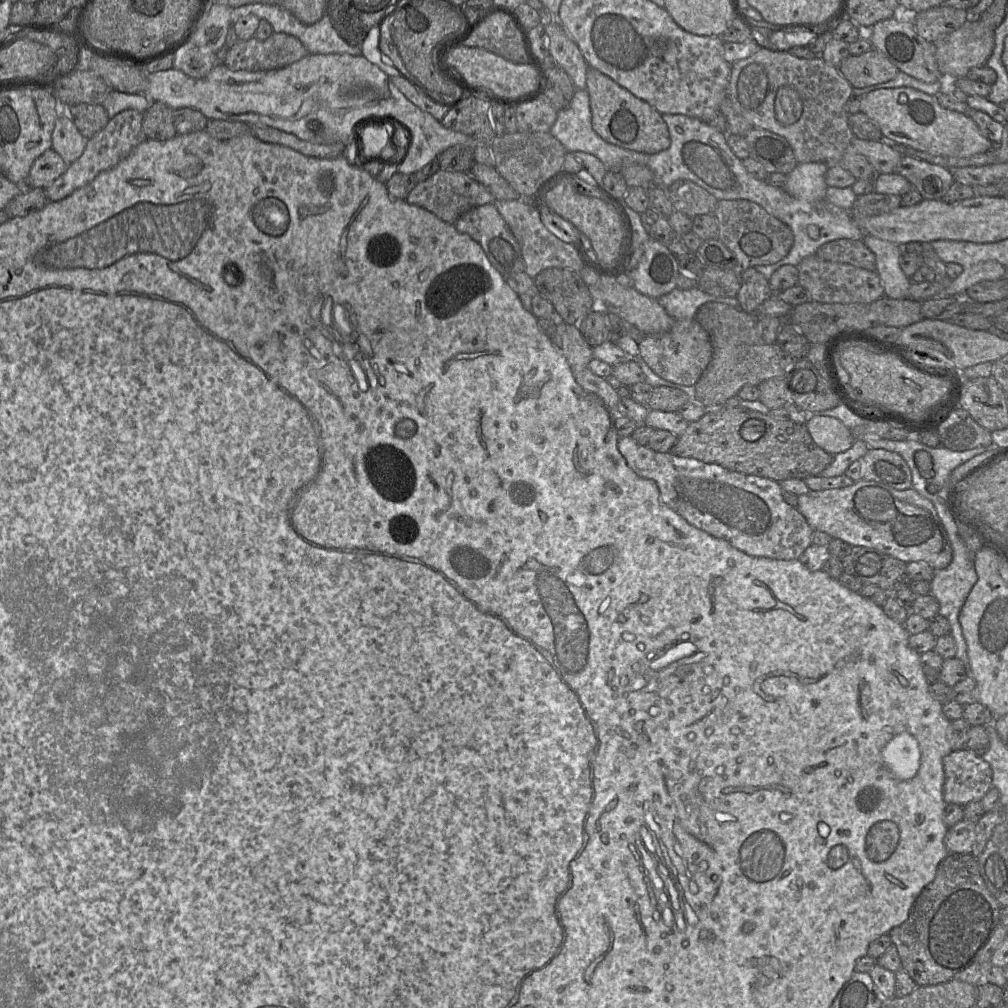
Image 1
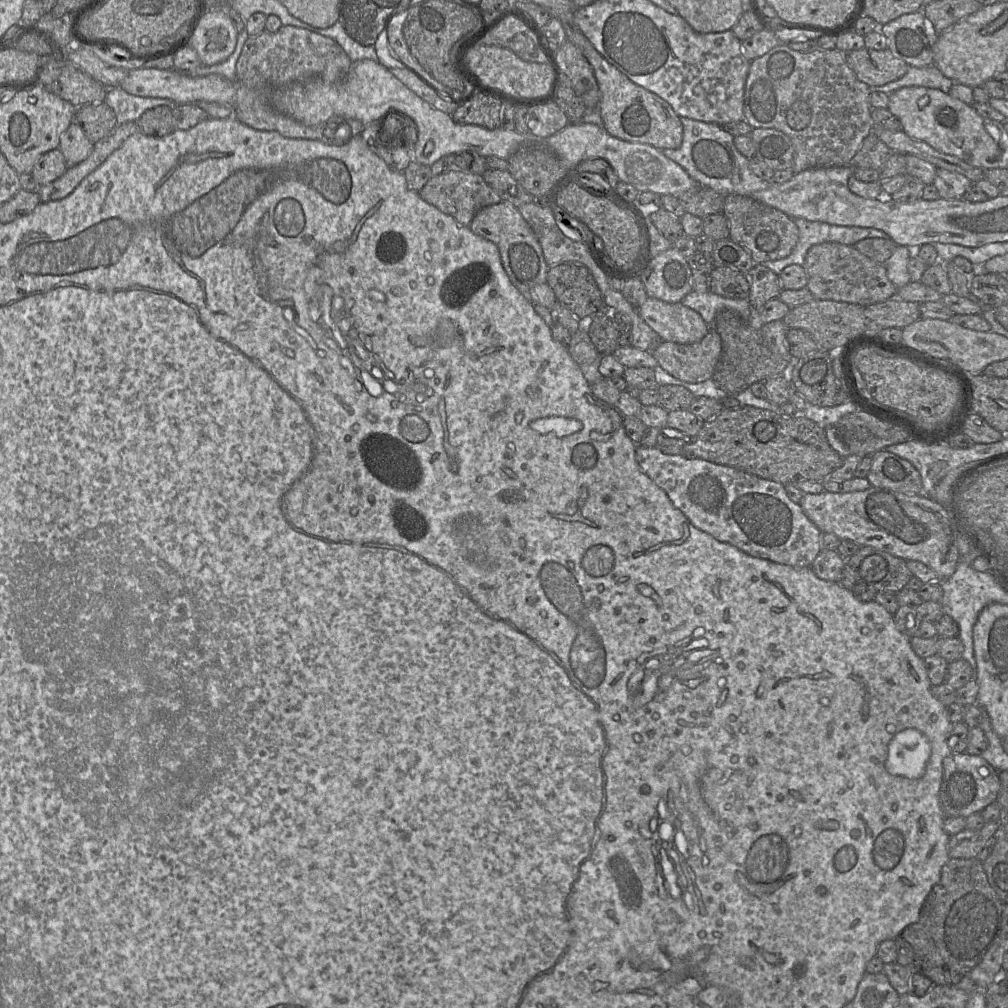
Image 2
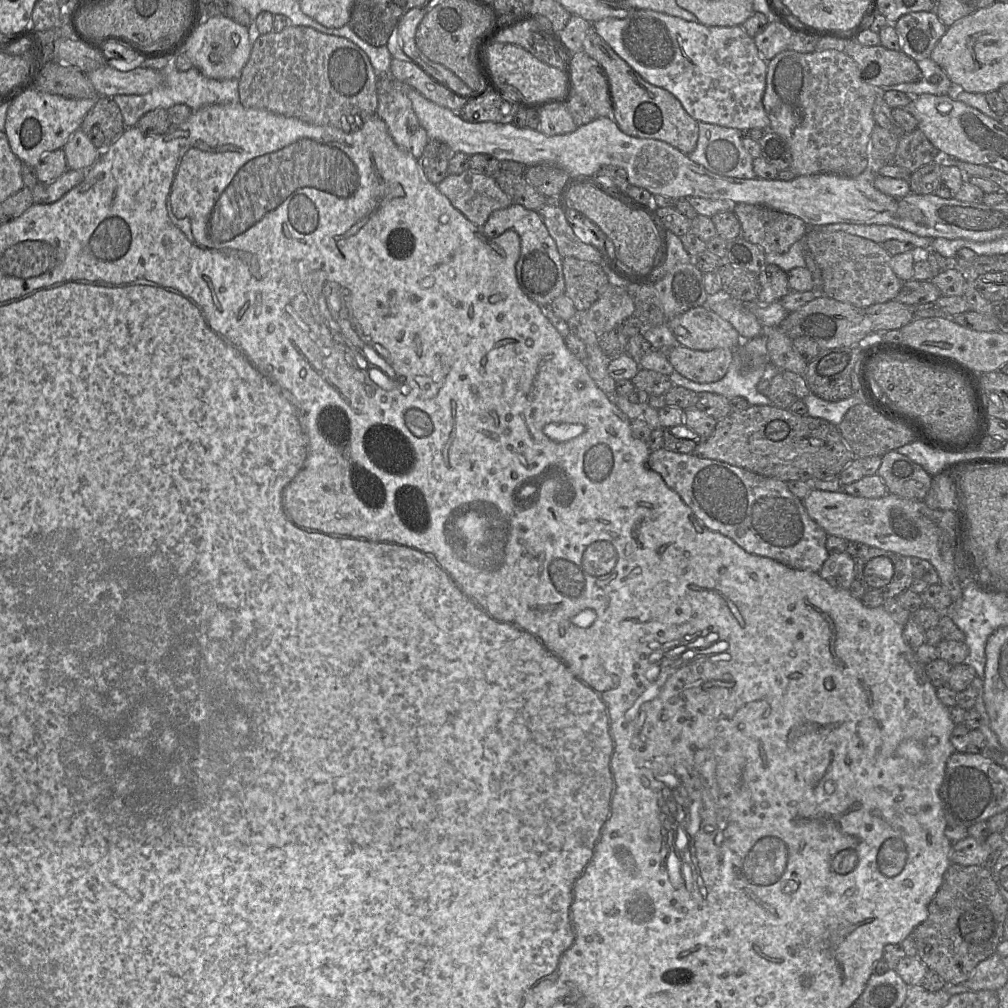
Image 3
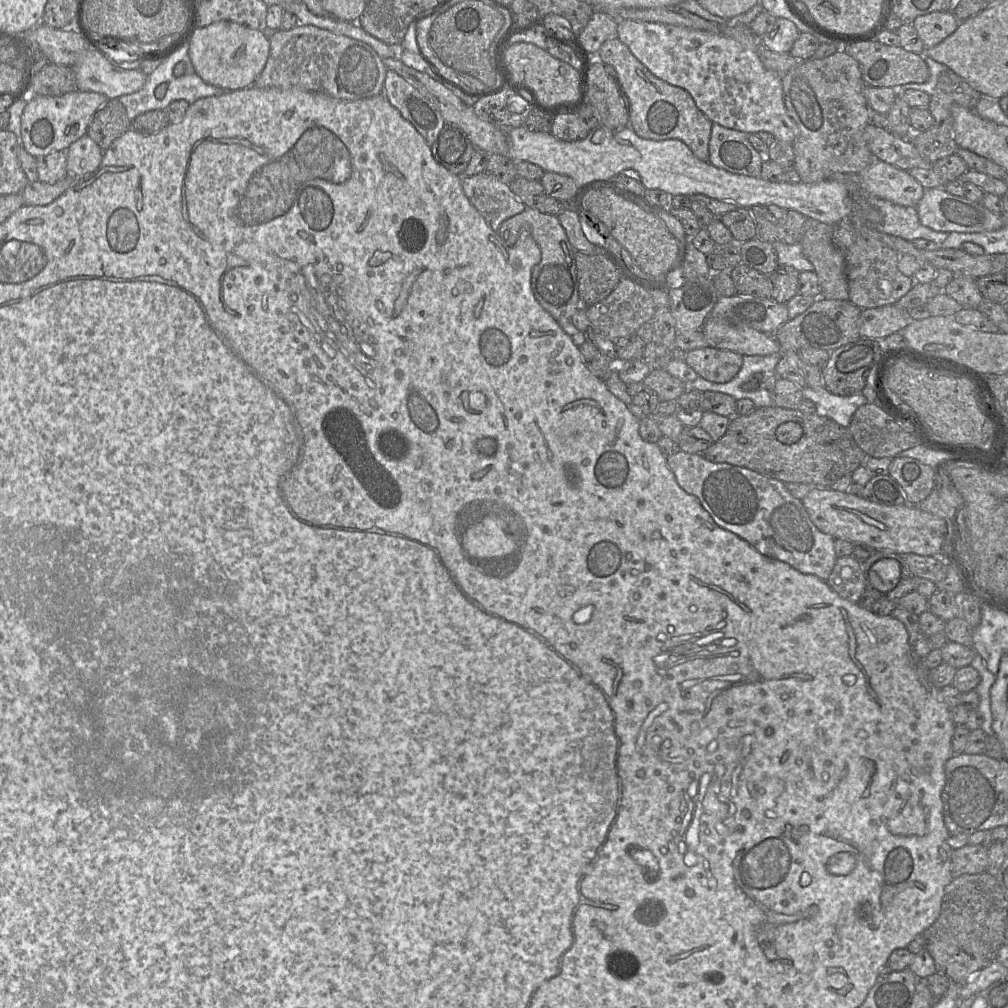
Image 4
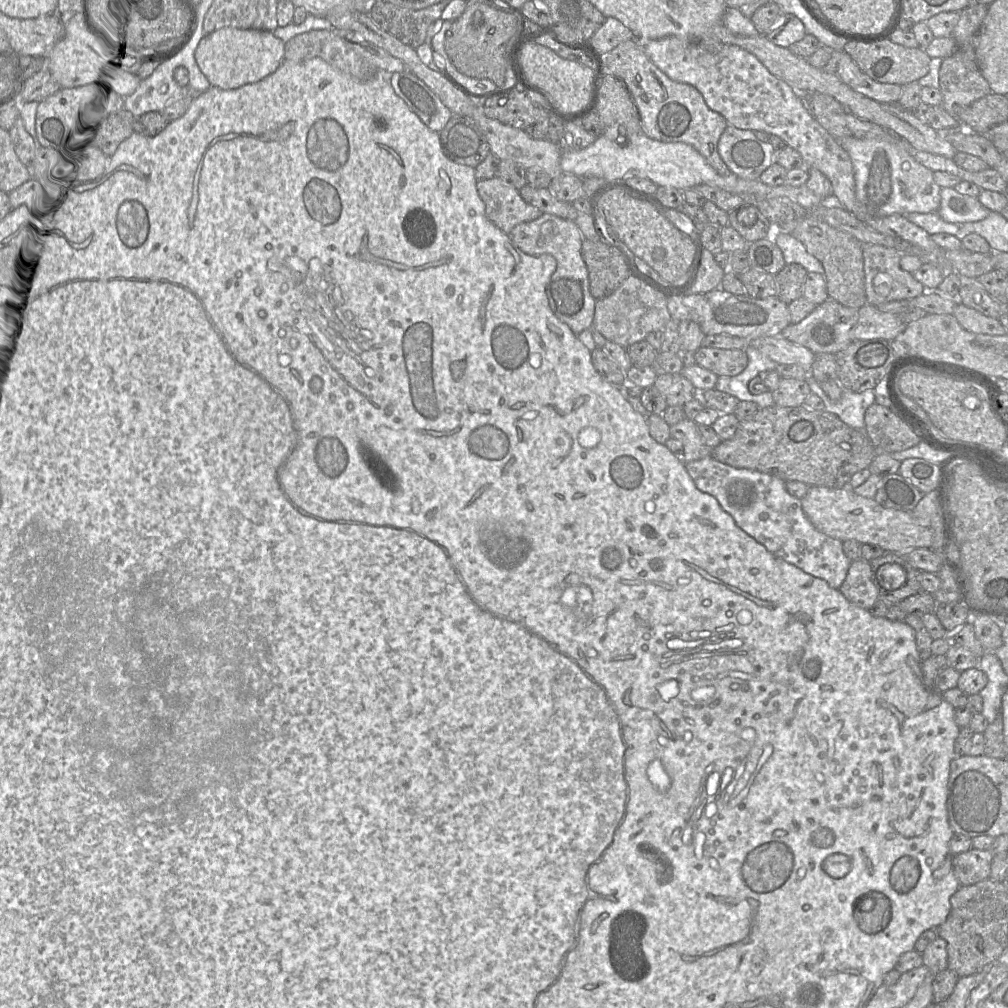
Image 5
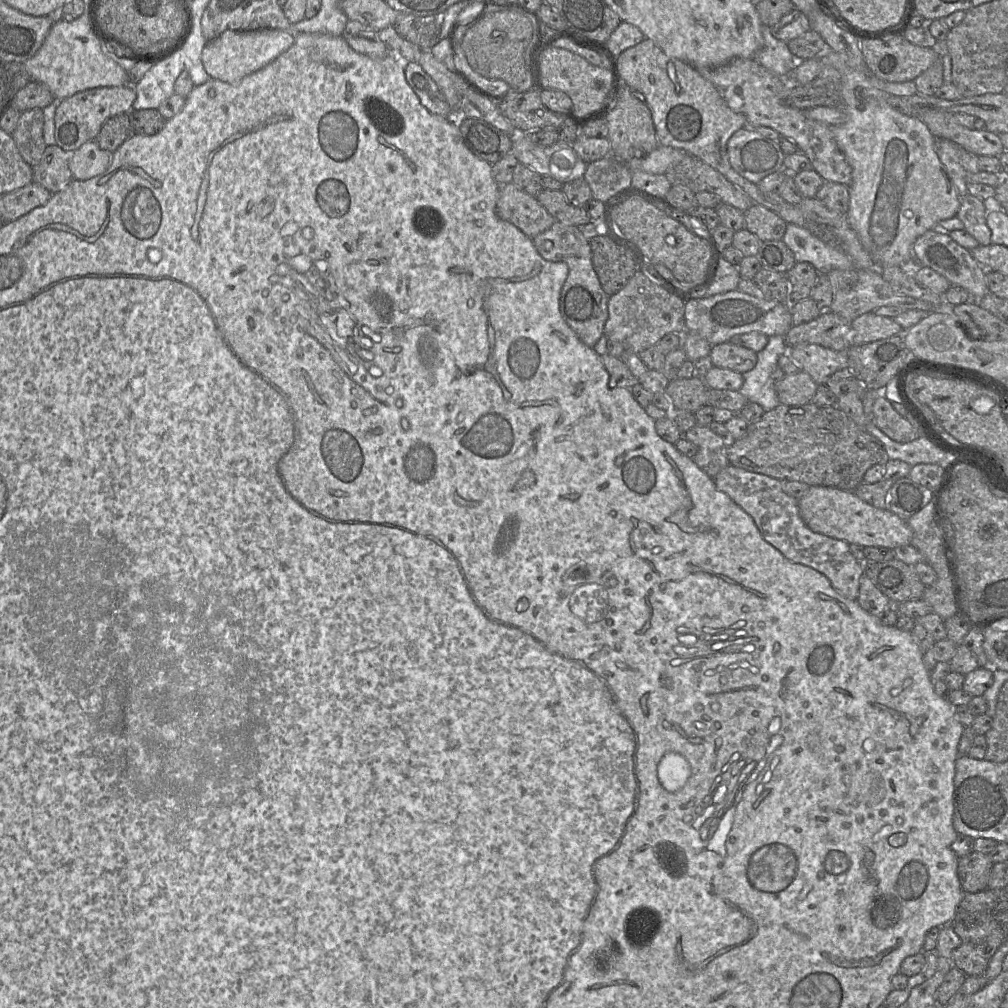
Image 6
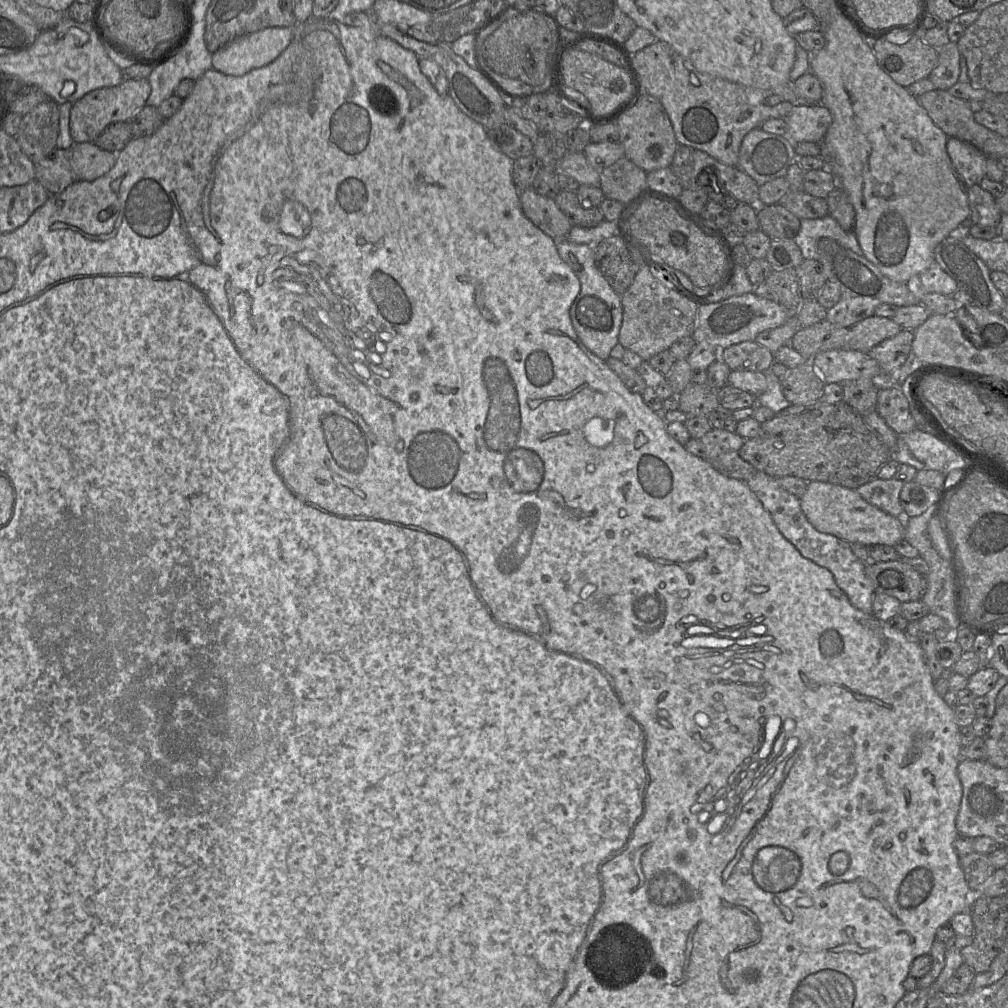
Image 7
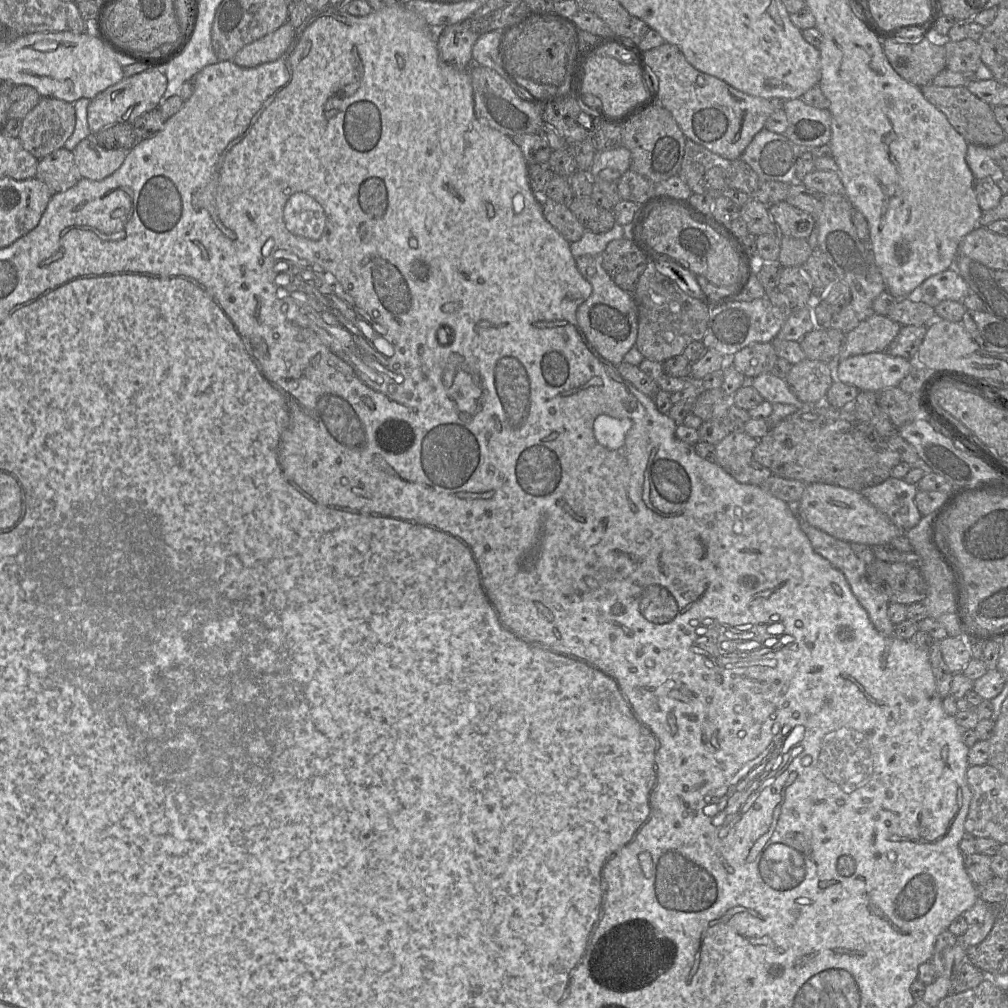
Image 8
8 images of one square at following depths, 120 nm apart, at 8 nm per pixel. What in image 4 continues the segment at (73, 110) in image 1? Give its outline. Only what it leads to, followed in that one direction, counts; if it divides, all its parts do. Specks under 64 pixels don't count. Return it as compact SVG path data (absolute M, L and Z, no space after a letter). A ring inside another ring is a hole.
M110 99L94 113L86 135L104 151L131 129L131 121L120 100Z

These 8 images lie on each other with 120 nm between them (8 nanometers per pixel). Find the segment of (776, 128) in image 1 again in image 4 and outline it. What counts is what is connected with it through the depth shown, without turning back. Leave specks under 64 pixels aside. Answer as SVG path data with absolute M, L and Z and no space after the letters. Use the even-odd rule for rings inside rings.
M836 52L823 59L800 61L782 78L783 99L788 114L798 126L798 135L792 143L795 168L801 182L816 183L835 176L858 176L874 160L863 131L869 124L869 105L864 97L864 80L858 62L843 52Z

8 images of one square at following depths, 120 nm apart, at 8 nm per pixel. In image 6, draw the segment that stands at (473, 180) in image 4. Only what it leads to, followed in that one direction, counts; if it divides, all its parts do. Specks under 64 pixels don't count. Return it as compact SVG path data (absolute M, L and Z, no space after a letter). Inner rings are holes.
M513 182L499 184L496 214L531 239L556 222L536 197L524 192Z

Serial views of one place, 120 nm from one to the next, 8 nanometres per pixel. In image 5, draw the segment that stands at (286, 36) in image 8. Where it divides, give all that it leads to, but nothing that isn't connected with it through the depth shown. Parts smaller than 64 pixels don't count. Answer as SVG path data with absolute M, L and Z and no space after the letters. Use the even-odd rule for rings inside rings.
M224 27L205 35L194 56L211 86L231 90L258 82L273 73L283 62L284 52L285 42L271 31Z

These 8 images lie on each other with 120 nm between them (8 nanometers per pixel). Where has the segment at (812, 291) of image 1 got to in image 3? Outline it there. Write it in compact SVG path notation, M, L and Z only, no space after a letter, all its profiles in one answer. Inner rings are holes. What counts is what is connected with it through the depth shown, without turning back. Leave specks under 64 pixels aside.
M810 227L805 235L809 252L822 273L820 294L858 308L896 299L903 282L891 267L891 255L881 244L843 231Z

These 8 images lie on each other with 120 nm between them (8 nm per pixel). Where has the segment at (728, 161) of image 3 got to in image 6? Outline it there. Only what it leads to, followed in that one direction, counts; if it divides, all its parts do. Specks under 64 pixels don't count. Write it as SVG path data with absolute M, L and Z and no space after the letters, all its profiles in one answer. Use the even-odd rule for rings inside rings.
M746 126L737 130L727 142L727 153L732 168L746 180L758 184L764 177L784 170L784 157L779 140L769 139L756 128Z

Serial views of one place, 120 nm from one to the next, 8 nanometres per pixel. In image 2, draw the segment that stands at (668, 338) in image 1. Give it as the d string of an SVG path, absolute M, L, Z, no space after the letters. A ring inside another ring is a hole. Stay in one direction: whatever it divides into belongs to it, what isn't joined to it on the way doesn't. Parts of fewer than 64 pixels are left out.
M715 329L693 344L660 342L651 351L654 358L674 378L701 383L711 379L722 353L722 343Z

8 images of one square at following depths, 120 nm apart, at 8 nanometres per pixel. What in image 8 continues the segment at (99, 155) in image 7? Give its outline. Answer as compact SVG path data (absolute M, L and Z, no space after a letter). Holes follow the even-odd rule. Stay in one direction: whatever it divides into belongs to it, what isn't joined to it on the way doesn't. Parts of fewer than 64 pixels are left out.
M93 134L81 140L72 151L74 161L82 178L101 180L114 173L124 162L127 152L123 149L105 149L93 141Z

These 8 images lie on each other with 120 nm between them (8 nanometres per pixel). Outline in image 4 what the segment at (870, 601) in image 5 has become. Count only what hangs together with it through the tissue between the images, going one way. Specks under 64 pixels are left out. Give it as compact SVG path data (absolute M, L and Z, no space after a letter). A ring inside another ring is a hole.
M854 556L837 558L826 583L842 598L858 602L866 589L862 563Z

